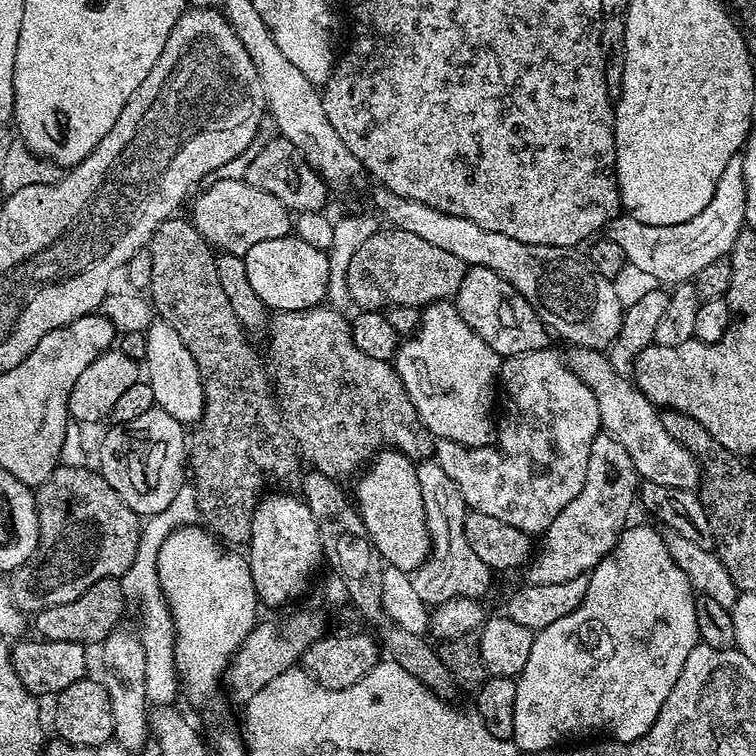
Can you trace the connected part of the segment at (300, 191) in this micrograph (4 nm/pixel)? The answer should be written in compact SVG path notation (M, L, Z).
M283 138L275 139L269 144L261 143L256 148L254 162L246 166L243 180L250 186L258 186L258 190L266 190L266 194L274 194L274 198L278 198L278 202L282 202L282 206L286 206L293 214L324 212L330 195L328 185L320 174L308 165L304 155L294 146L294 142Z

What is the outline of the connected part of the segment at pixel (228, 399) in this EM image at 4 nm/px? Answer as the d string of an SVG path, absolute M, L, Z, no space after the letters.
M177 214L170 220L163 220L158 226L158 230L154 230L152 239L146 245L150 254L150 263L152 269L154 269L150 277L152 283L150 301L155 315L167 320L170 326L174 326L174 330L178 330L182 342L186 342L186 350L190 350L190 354L194 354L194 362L198 362L198 370L204 387L204 416L195 429L195 432L197 431L196 445L193 448L191 445L190 448L190 480L196 489L196 510L199 519L203 521L209 532L225 541L233 540L233 542L228 541L233 545L247 545L248 537L252 535L252 515L256 505L260 503L262 493L265 491L264 476L273 476L276 480L286 479L300 464L296 452L302 459L309 460L312 463L309 465L315 471L333 478L352 475L352 477L355 477L365 467L366 462L371 461L373 456L378 455L384 449L406 454L413 462L421 462L420 460L426 459L427 456L429 459L433 455L434 437L429 432L428 427L420 421L418 410L414 410L414 402L410 402L410 394L406 394L406 386L402 386L400 375L396 372L395 367L389 361L370 358L370 354L362 354L362 350L358 350L358 346L354 346L349 317L347 315L344 317L343 311L331 306L317 306L297 312L276 312L271 317L266 329L266 336L268 336L268 360L272 363L272 380L276 383L275 396L272 393L272 384L268 381L267 374L260 369L260 356L256 353L255 346L248 341L250 339L249 333L245 331L243 325L235 317L233 307L230 306L230 301L226 298L221 283L218 282L218 274L215 273L216 256L213 249L202 238L202 234L198 234L198 230L192 225L191 219L184 217L183 220L182 217L183 215Z

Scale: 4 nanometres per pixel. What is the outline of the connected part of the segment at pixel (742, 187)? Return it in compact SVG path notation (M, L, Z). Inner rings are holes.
M738 154L726 162L726 170L722 170L722 178L718 178L714 198L710 198L706 210L702 210L702 214L694 214L690 222L678 222L674 226L646 226L646 222L638 222L638 218L621 214L609 222L606 238L622 249L629 264L651 274L661 285L675 286L695 281L698 270L703 270L709 262L728 256L738 234L745 231L745 218L746 174L743 155Z

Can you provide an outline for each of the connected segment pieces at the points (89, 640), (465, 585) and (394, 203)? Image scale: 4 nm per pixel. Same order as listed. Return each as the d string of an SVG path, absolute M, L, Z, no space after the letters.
M102 578L90 586L90 590L82 590L74 602L62 602L62 606L50 606L35 613L34 632L41 636L44 642L74 642L85 646L103 645L104 640L114 629L121 627L126 610L119 579Z
M438 466L431 467L418 471L418 482L424 488L424 512L428 515L429 521L435 522L432 532L432 550L422 567L411 573L414 590L417 591L418 598L422 598L422 602L429 606L445 604L463 596L483 597L483 592L492 584L493 569L488 568L486 562L482 562L482 558L478 558L478 554L474 554L474 550L470 550L470 542L466 542L464 533L466 505L458 486L452 481L450 474L446 474Z
M383 186L377 187L377 192L373 194L372 200L376 203L376 208L385 216L387 223L393 228L401 228L409 234L418 234L425 242L431 242L433 246L439 246L441 250L447 250L449 254L454 254L454 258L462 258L466 266L486 266L494 270L538 314L538 318L543 322L545 328L556 332L564 340L569 340L569 345L578 348L598 348L607 349L612 341L620 334L620 327L624 321L625 305L621 304L618 294L614 290L612 281L606 279L588 261L587 255L576 248L559 248L558 246L538 246L537 244L527 244L518 242L518 238L510 238L507 234L498 234L494 230L482 230L475 222L470 222L470 218L458 218L454 214L446 214L442 210L434 210L422 202L414 202L410 198L396 196L390 189Z

